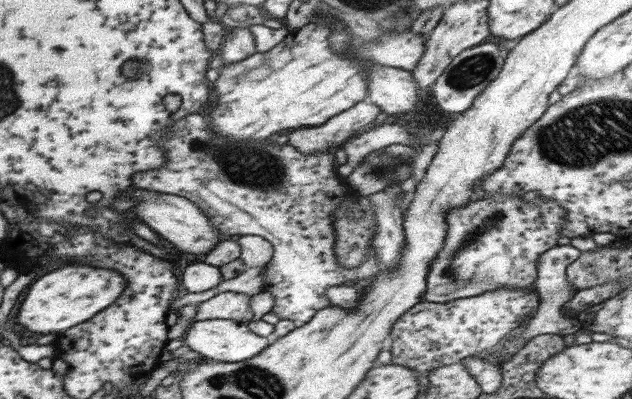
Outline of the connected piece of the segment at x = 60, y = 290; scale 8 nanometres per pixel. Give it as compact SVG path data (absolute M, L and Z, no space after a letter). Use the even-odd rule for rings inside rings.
M62 266L45 273L28 286L16 322L34 334L60 334L70 326L84 322L96 312L110 306L125 290L127 280L119 273L107 268L88 268L88 266Z

